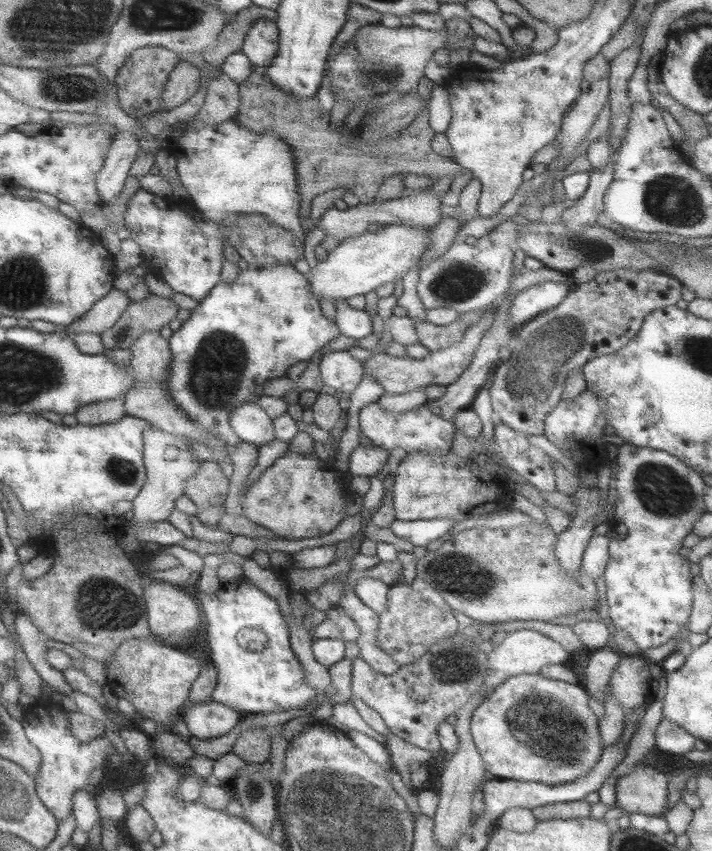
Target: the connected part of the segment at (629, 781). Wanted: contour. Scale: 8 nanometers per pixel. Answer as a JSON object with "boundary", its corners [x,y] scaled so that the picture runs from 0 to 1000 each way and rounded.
{"boundary":[[[895,899],[888,906],[862,917],[864,947],[878,955],[900,955],[907,958],[927,958],[933,953],[938,910],[930,904],[912,902],[912,900]]]}

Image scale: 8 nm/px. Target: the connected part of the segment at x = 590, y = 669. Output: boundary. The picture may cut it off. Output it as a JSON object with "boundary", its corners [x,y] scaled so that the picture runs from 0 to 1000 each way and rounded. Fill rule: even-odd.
{"boundary":[[[844,760],[830,765],[824,783],[824,816],[847,830],[847,811],[853,808],[853,799],[871,774],[871,769],[858,760]]]}

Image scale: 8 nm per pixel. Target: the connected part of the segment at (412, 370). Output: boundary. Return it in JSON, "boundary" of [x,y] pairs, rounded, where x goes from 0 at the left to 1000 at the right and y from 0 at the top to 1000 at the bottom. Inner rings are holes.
{"boundary":[[[687,361],[673,371],[673,378],[666,381],[653,394],[650,401],[615,414],[605,414],[597,423],[580,421],[556,421],[541,414],[527,414],[518,423],[510,425],[513,438],[525,443],[544,462],[566,463],[605,451],[635,452],[667,423],[669,412],[680,397],[683,385],[695,375],[697,364]]]}

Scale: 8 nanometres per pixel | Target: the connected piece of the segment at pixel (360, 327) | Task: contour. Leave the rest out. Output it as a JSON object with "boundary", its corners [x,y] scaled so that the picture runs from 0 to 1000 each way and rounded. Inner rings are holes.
{"boundary":[[[486,350],[471,355],[471,380],[482,395],[499,400],[515,397],[524,390],[521,371],[513,364],[494,361]]]}

